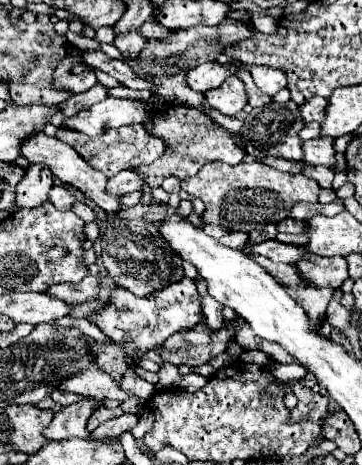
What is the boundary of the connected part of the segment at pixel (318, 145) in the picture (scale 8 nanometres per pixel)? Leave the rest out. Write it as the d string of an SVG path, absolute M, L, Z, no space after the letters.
M308 140L304 142L304 160L308 164L322 164L330 170L336 170L336 150L334 150L334 140Z

